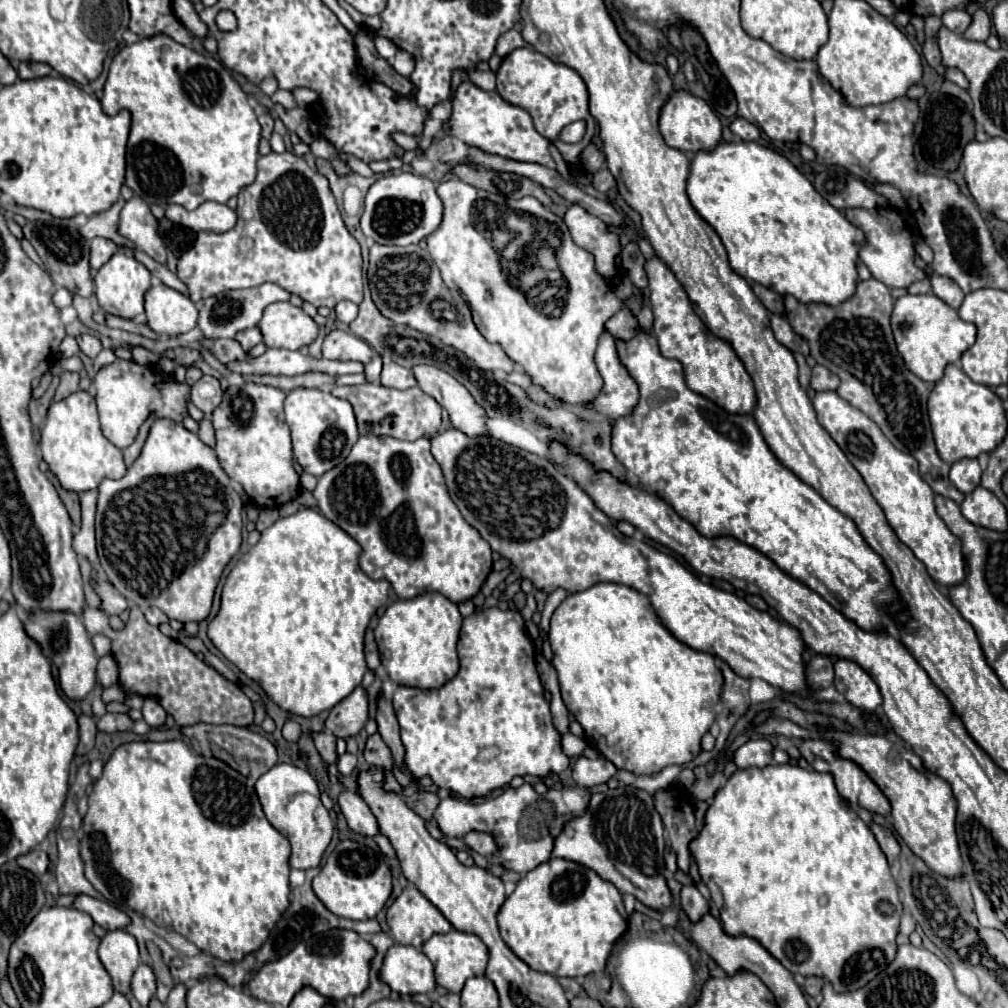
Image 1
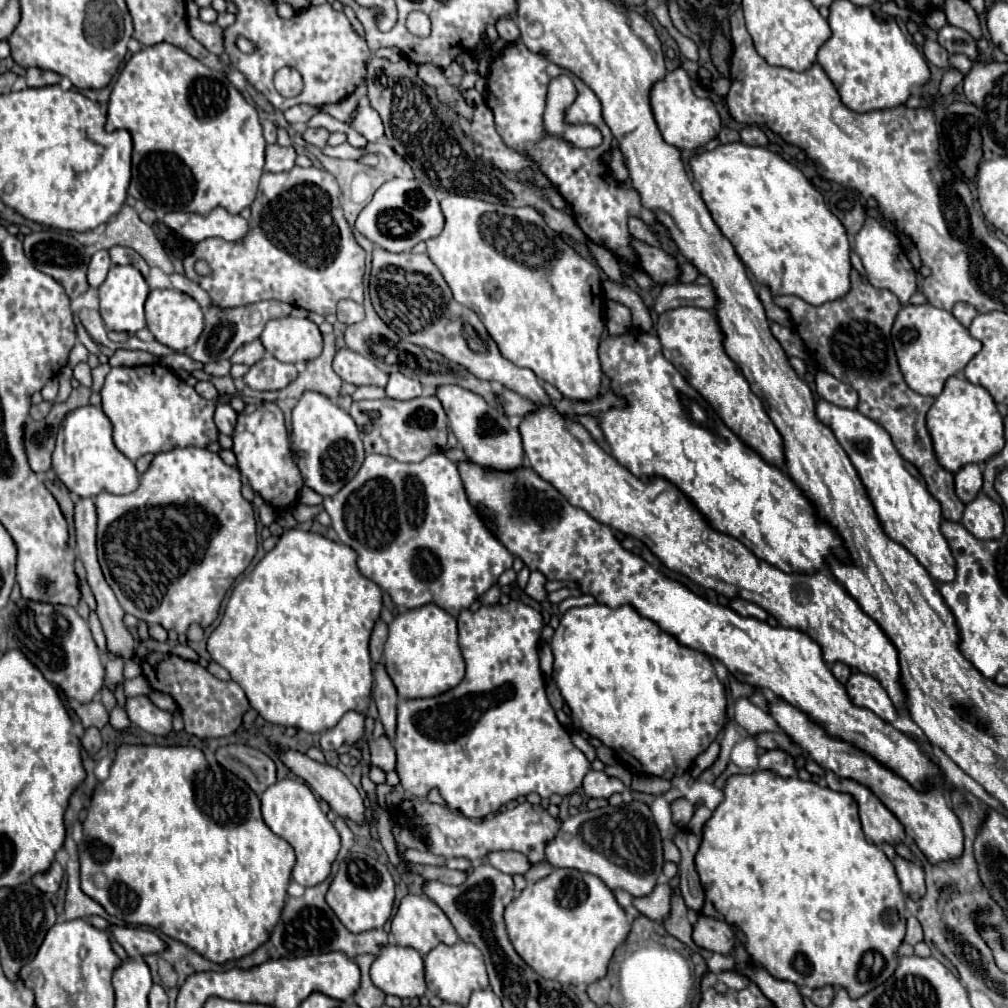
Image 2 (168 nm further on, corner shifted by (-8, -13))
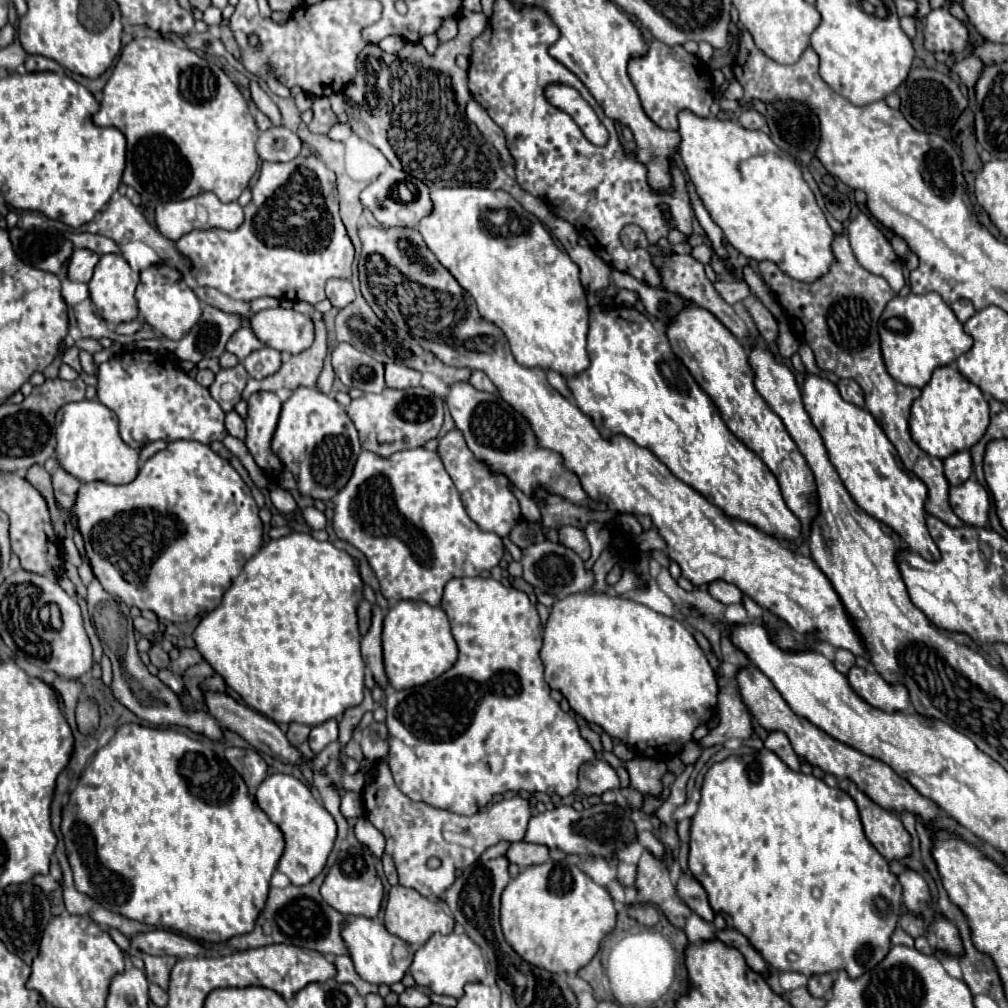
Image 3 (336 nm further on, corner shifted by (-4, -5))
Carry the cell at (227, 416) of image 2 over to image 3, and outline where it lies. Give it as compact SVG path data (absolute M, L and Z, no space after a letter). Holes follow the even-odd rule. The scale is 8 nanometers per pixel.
M231 410L231 412L225 414L225 428L227 428L227 432L229 432L231 436L235 436L235 438L239 438L239 440L245 438L243 418L241 418L235 410Z

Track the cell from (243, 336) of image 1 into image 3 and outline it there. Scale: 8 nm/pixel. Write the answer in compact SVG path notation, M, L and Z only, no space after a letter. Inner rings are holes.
M241 328L233 338L227 342L227 352L235 354L239 360L245 360L251 352L259 350L263 344L257 340L257 336L251 332L251 328Z

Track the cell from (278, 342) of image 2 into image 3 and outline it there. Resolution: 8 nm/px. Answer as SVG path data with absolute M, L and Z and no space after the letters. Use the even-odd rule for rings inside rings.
M281 306L257 312L251 318L251 330L265 346L289 354L307 350L315 338L309 316Z

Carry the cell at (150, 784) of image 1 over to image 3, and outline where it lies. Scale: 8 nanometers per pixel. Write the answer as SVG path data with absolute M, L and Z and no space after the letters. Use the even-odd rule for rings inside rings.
M123 724L115 736L109 740L105 748L101 748L89 766L85 768L77 788L69 794L69 808L63 812L63 822L61 822L61 832L65 836L65 846L67 846L67 858L73 870L75 886L95 902L99 902L103 908L117 912L125 918L133 918L157 928L165 930L175 930L181 934L187 934L193 940L209 942L209 944L219 944L227 942L233 936L247 934L255 928L257 916L263 912L269 888L271 888L271 878L277 870L279 858L283 856L285 850L285 840L283 832L265 816L265 812L255 804L251 798L243 778L229 766L229 762L221 760L209 746L201 744L199 740L189 738L187 734L175 732L175 730L157 730L157 728L147 728L139 724Z

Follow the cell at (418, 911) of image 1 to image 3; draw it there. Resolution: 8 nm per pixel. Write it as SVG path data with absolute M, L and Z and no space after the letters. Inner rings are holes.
M397 884L389 890L389 902L385 908L385 928L391 934L399 936L401 940L405 940L409 944L425 944L435 932L451 934L453 924L455 922L453 922L451 914L445 910L445 906L441 902L429 900L429 898L421 896L417 890L405 888L401 884Z

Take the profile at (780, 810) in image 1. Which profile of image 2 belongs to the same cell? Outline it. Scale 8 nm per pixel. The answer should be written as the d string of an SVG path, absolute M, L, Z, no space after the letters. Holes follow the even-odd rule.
M755 770L753 774L729 776L723 788L721 804L713 810L713 816L703 826L703 840L695 856L695 866L707 900L711 900L715 910L723 914L727 924L731 924L749 956L757 964L761 964L773 978L809 988L843 986L851 998L861 998L875 986L883 984L895 972L899 962L897 948L905 938L905 896L901 892L893 864L887 860L879 846L869 844L865 840L859 822L857 802L853 800L853 796L835 792L831 788L821 788L815 782L805 782L799 778L781 778L773 770Z

